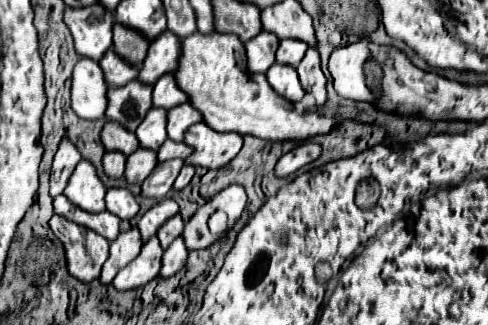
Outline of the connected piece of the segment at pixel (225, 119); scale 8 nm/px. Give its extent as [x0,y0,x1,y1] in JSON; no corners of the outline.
[175,32,335,140]

